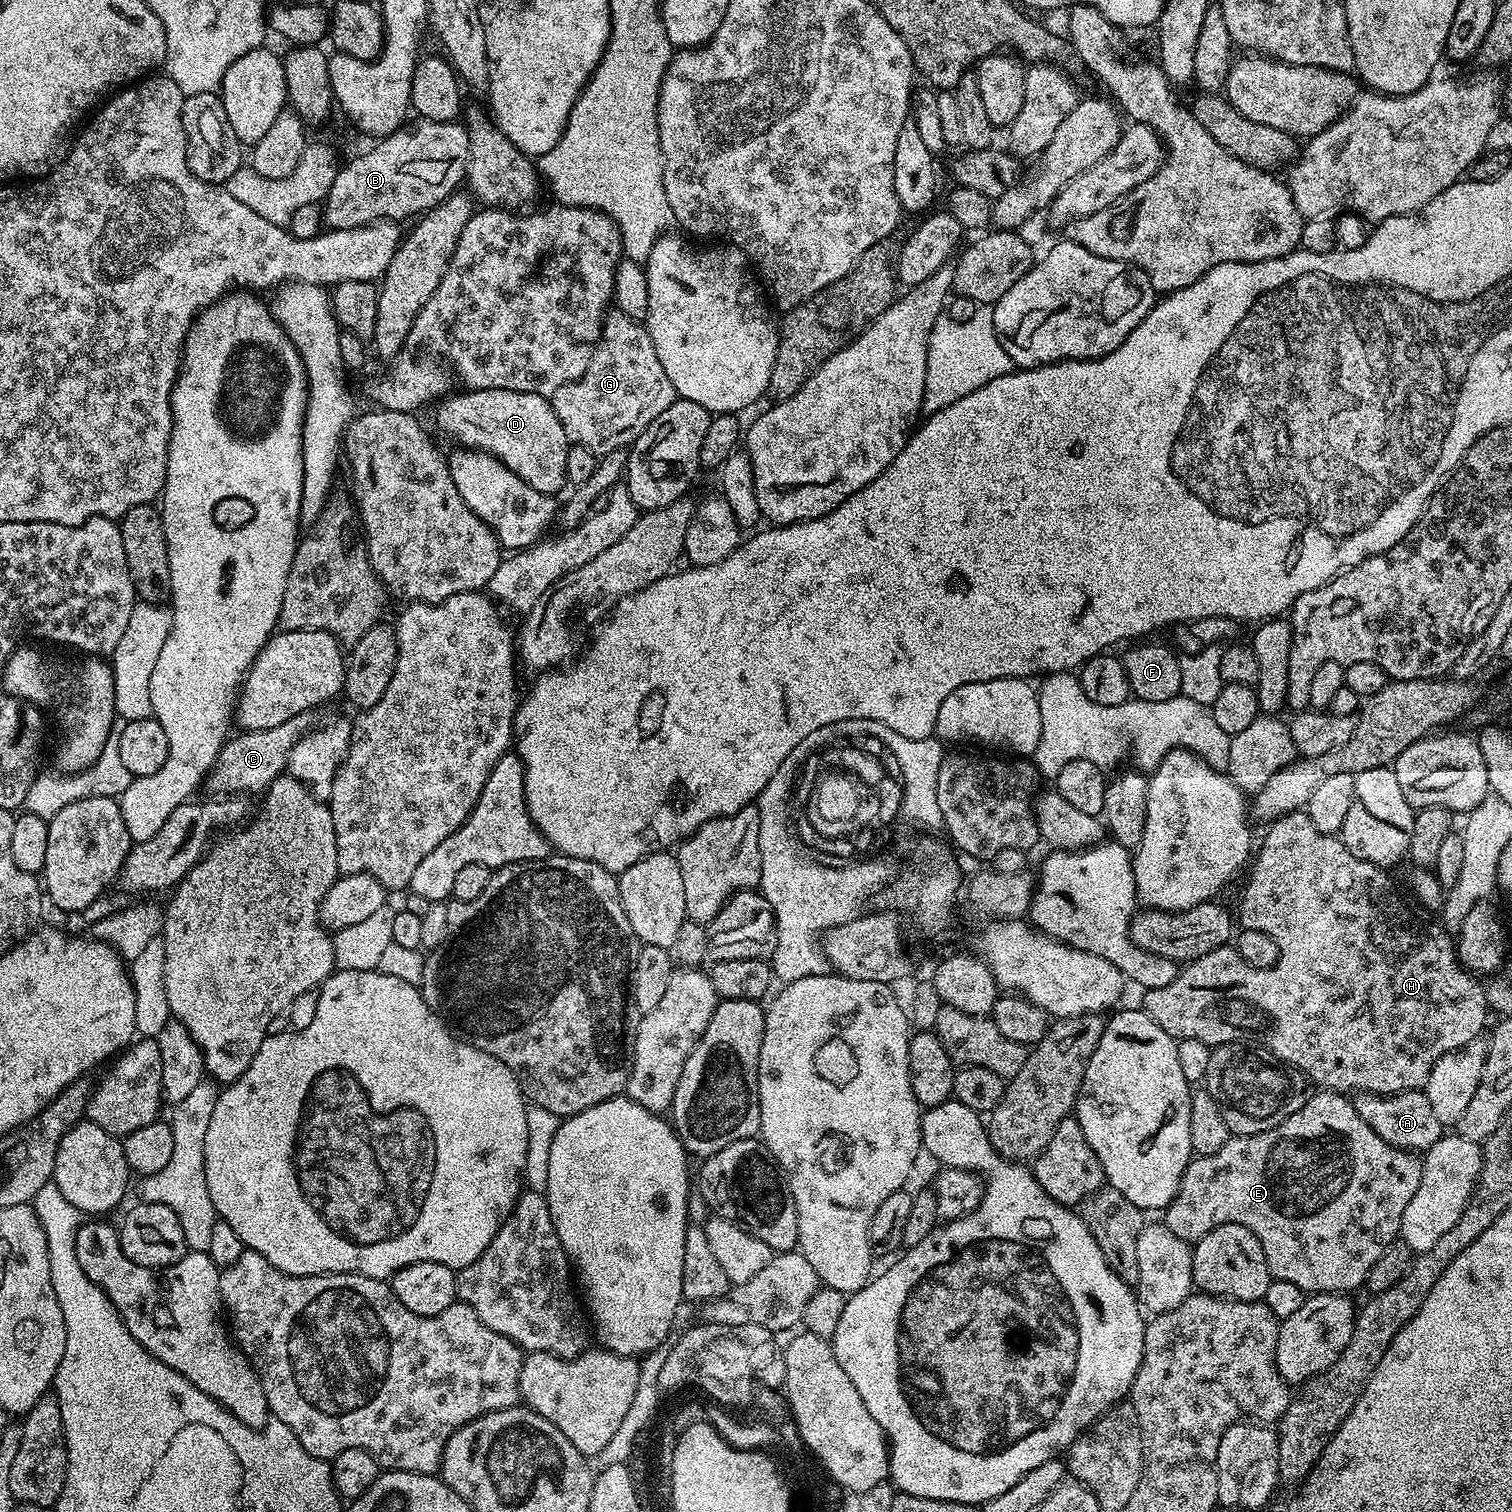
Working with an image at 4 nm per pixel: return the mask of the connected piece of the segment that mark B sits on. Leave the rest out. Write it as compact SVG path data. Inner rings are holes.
M412 118L397 132L377 139L373 144L376 144L373 148L366 149L361 156L354 157L349 164L341 167L334 178L334 186L330 186L328 197L322 201L323 223L329 229L350 230L372 224L375 220L402 222L406 216L419 217L457 191L468 171L468 129L456 120L434 122Z

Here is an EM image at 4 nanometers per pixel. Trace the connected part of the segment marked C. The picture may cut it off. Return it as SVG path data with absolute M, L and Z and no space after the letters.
M312 709L310 711L303 711L302 714L296 714L293 718L288 718L286 722L282 722L281 726L274 726L270 730L240 732L239 735L233 735L230 739L225 741L219 756L216 759L215 766L209 773L208 786L216 791L213 793L221 795L237 795L248 794L248 791L261 793L265 791L269 785L273 783L283 772L287 769L289 752L293 746L299 742L301 737L306 733L317 727L320 718L319 713Z

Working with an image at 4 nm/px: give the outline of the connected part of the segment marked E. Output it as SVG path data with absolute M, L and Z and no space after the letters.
M1316 1090L1309 1095L1306 1106L1302 1106L1302 1110L1294 1110L1294 1114L1290 1114L1290 1118L1286 1118L1278 1126L1249 1136L1232 1136L1226 1142L1226 1146L1222 1146L1222 1150L1189 1160L1180 1179L1180 1188L1176 1191L1176 1197L1169 1202L1167 1208L1163 1209L1162 1223L1173 1234L1178 1234L1178 1238L1189 1242L1201 1240L1210 1230L1223 1224L1246 1226L1246 1230L1250 1230L1250 1234L1258 1238L1262 1246L1262 1254L1266 1254L1266 1266L1274 1280L1294 1282L1294 1286L1298 1286L1306 1294L1314 1292L1352 1294L1355 1293L1355 1288L1363 1289L1367 1285L1368 1275L1374 1262L1378 1262L1378 1258L1382 1258L1382 1254L1386 1254L1388 1247L1399 1237L1402 1214L1406 1211L1410 1198L1414 1198L1414 1190L1418 1190L1418 1182L1422 1182L1423 1165L1424 1161L1417 1153L1403 1152L1400 1148L1390 1146L1390 1142L1378 1138L1378 1134L1374 1134L1374 1130L1370 1130L1370 1126L1362 1122L1362 1114L1354 1110L1351 1099L1347 1095L1331 1090Z

